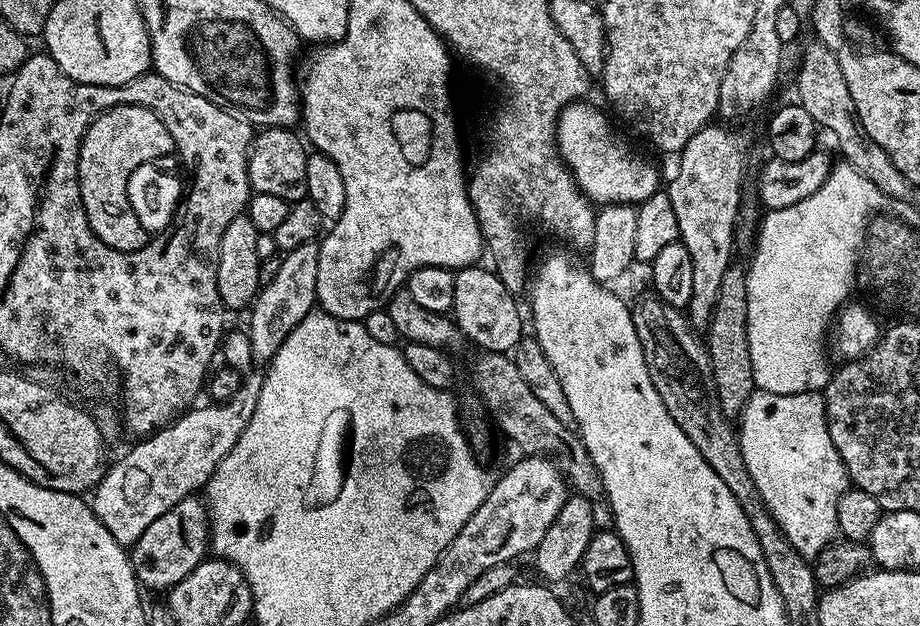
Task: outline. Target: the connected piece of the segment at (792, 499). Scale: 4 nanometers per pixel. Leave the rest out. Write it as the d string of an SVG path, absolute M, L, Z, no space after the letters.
M753 391L746 406L738 414L738 435L746 470L750 470L750 478L754 478L754 486L774 522L799 556L815 558L837 539L838 498L842 498L842 494L850 487L846 466L830 438L823 395L820 392L770 394Z

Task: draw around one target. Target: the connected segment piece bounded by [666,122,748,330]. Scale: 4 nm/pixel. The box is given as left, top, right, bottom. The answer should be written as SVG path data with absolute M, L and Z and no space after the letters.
M710 122L678 153L680 165L676 168L676 177L666 184L670 203L674 205L674 215L678 218L680 231L679 243L686 246L690 253L690 263L694 271L690 274L690 302L686 309L689 324L697 330L707 329L714 306L718 302L718 290L722 278L731 267L732 235L736 232L736 215L740 212L740 186L744 178L744 167L748 164L748 136L736 128L723 128L717 122Z

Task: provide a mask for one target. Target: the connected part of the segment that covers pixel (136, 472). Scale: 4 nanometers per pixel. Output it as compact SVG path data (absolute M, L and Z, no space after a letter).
M245 375L234 398L221 404L207 402L201 408L189 407L171 424L136 442L117 464L107 465L103 478L91 493L90 503L98 522L114 534L119 544L136 544L150 522L162 518L170 506L178 506L182 498L199 493L199 488L201 491L207 485L222 458L242 438L242 430L246 430L258 406L263 385L263 375Z

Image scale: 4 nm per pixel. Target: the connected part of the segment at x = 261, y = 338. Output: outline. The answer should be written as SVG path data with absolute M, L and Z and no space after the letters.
M313 242L304 246L298 246L298 250L290 250L280 256L282 267L278 270L269 284L263 285L257 292L255 300L250 305L250 313L252 317L248 320L246 331L250 338L250 346L252 347L253 361L263 362L271 361L272 357L282 346L282 342L294 330L294 326L298 326L302 322L302 318L306 318L306 314L310 314L317 307L316 298L316 279L318 278L318 254L320 253L319 243Z

